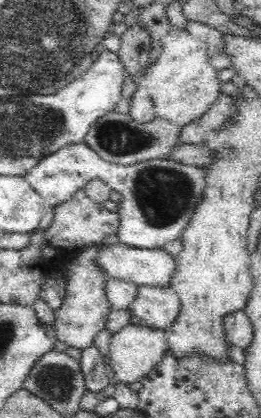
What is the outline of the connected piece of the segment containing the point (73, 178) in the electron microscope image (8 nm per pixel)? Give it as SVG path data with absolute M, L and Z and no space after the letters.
M80 142L40 160L24 177L50 208L70 200L89 180L103 180L111 190L122 196L117 210L120 227L116 235L119 242L154 250L162 249L183 234L203 197L205 174L206 168L182 165L167 159L138 162L131 166L108 163Z

